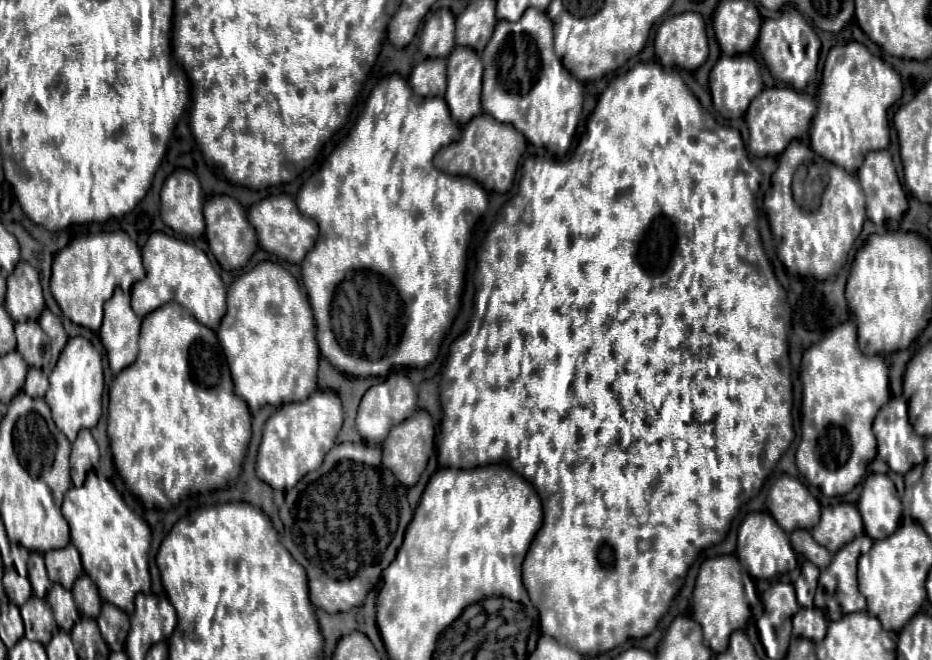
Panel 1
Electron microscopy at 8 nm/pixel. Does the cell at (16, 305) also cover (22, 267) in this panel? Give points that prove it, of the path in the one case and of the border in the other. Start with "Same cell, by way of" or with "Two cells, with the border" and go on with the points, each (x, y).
Same cell, by way of (14, 286)

